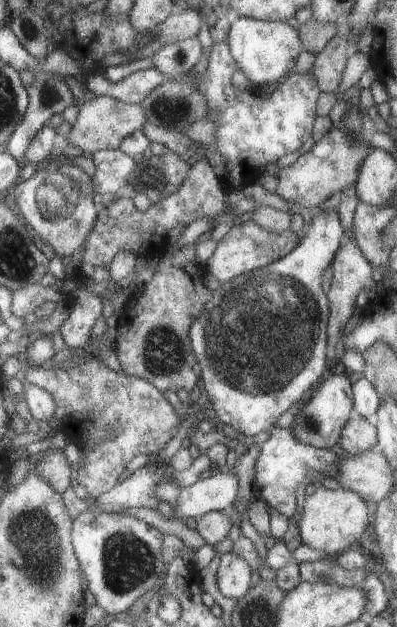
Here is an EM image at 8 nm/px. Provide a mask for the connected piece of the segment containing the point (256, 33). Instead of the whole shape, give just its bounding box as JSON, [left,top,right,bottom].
[229,18,301,90]

